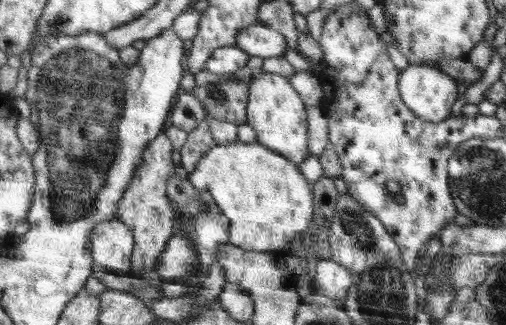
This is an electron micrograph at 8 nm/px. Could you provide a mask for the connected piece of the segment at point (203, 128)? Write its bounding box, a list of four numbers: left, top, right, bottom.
[179,116,217,174]

